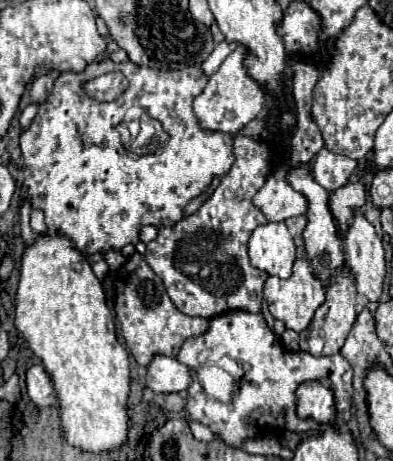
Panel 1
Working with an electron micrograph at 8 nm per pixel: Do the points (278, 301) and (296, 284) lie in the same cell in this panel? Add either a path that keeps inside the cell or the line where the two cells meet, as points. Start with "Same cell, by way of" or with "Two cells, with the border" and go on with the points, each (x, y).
Same cell, by way of (285, 293)

